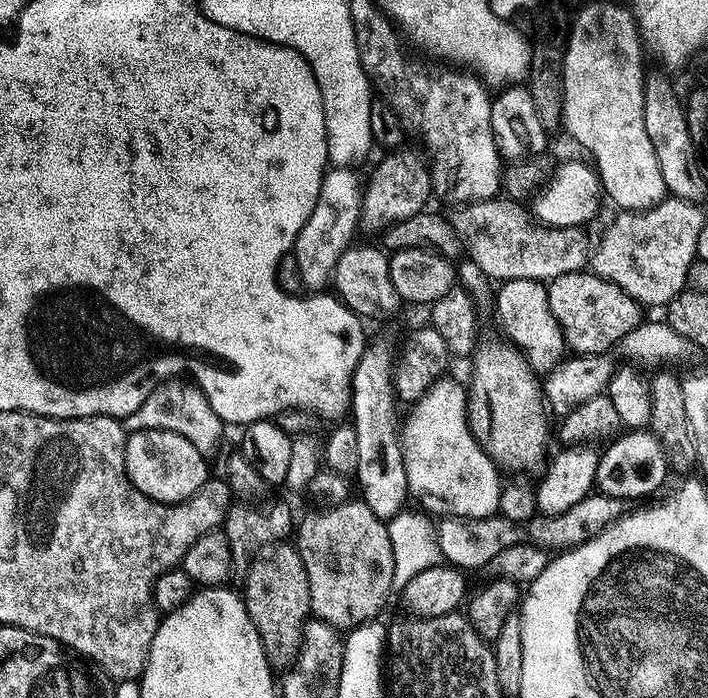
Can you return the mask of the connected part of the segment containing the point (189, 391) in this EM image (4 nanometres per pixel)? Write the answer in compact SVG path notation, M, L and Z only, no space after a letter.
M168 378L157 383L156 389L148 395L146 402L142 402L142 406L134 410L134 414L123 417L125 433L137 432L143 428L170 430L174 434L182 434L182 438L186 438L186 442L190 442L190 446L198 449L205 458L212 458L220 444L220 435L226 431L225 425L218 418L218 414L214 414L199 384L187 379L172 379L176 378Z

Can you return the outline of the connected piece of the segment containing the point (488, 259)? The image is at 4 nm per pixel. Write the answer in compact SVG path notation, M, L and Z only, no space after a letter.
M493 198L483 200L477 204L465 204L459 209L460 212L454 216L454 223L463 241L472 254L471 263L476 264L484 275L496 282L506 280L538 280L547 282L558 278L562 274L571 272L583 272L589 267L590 257L594 251L593 241L588 241L583 227L549 227L541 223L531 211L523 207L521 201L511 198Z

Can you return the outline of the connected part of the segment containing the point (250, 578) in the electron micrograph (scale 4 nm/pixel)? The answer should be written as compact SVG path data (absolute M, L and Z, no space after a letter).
M288 542L277 543L271 550L255 558L257 560L251 561L244 588L242 587L244 605L262 638L262 646L269 664L276 670L288 670L297 663L302 651L304 627L312 610L306 566L299 552Z

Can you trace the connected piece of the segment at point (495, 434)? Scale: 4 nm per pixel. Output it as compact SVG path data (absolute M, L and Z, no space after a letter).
M507 339L484 340L477 343L472 363L472 385L466 388L468 402L468 428L473 438L480 444L480 448L490 457L497 469L508 472L536 472L545 467L549 459L548 439L553 439L554 428L548 425L550 408L546 403L546 395L542 387L542 380L538 373L528 364L527 357Z

